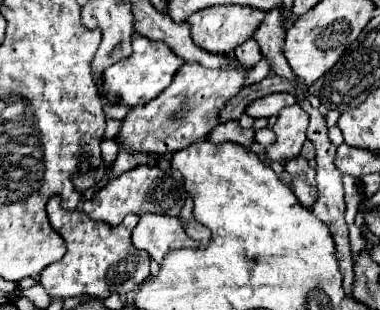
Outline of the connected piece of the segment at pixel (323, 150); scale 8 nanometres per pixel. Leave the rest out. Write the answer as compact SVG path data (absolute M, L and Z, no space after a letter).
M297 92L297 102L303 106L303 110L309 114L311 122L309 122L309 128L307 128L307 138L313 142L315 150L317 150L317 188L319 188L319 198L317 202L313 204L311 212L323 222L327 224L333 240L335 240L335 248L337 248L337 260L339 260L339 270L341 270L341 276L343 276L343 288L347 294L351 294L353 290L353 282L355 282L355 274L353 274L353 260L351 260L351 250L349 250L349 232L347 232L347 224L345 224L345 218L343 218L343 212L345 212L345 200L343 200L343 182L341 182L341 172L335 168L335 144L329 140L329 134L327 134L327 124L325 124L325 118L319 114L319 110L315 110L309 102L303 104L303 94Z

